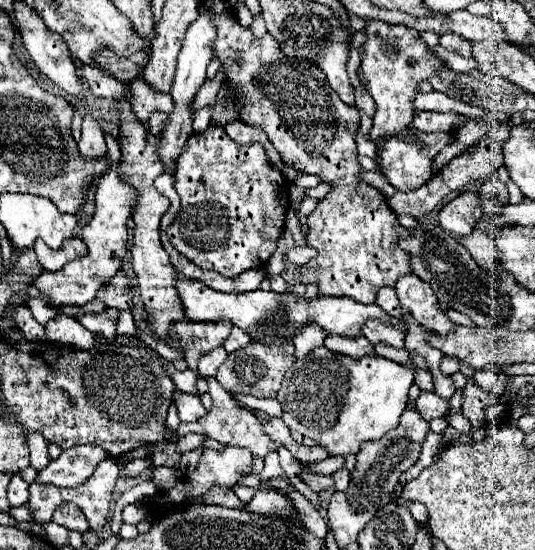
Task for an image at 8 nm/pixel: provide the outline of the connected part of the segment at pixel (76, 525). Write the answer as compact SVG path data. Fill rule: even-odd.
M60 505L60 509L56 509L56 513L54 513L54 521L62 527L68 527L68 529L74 529L80 533L84 533L88 529L88 521L86 521L84 513L80 509L76 509L74 505Z

